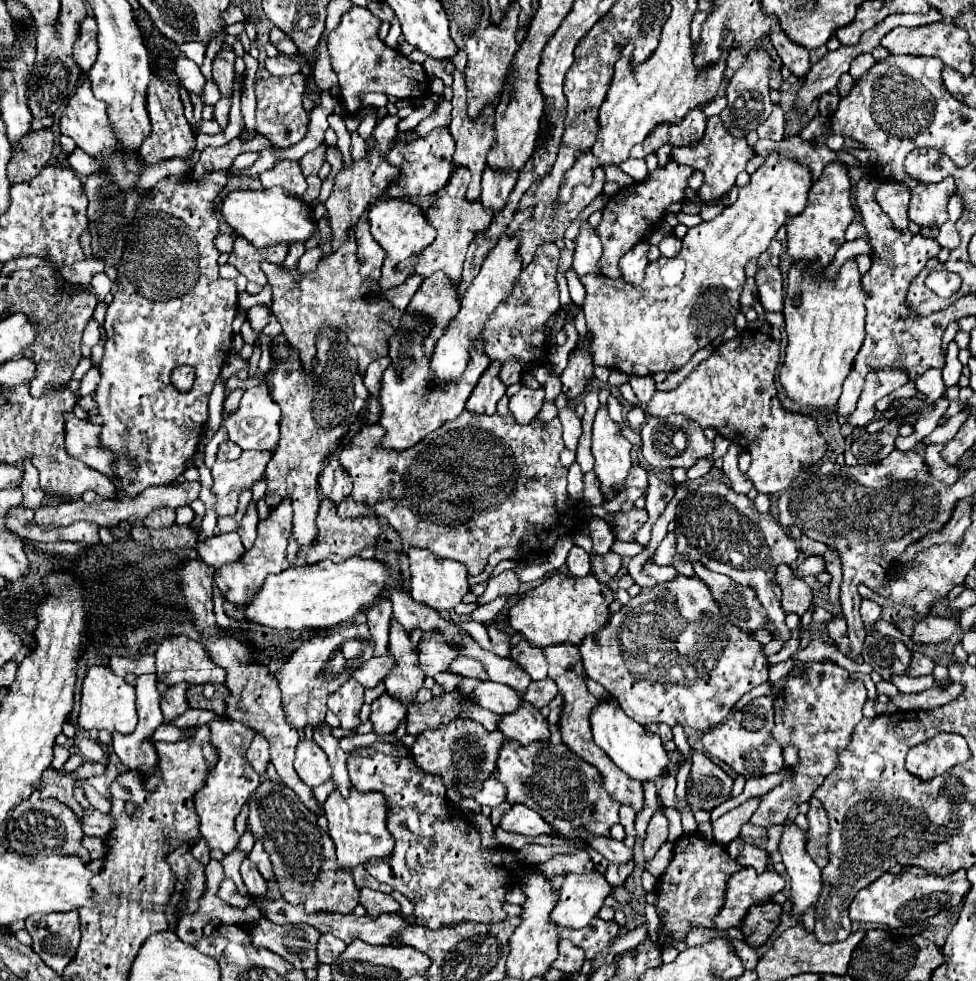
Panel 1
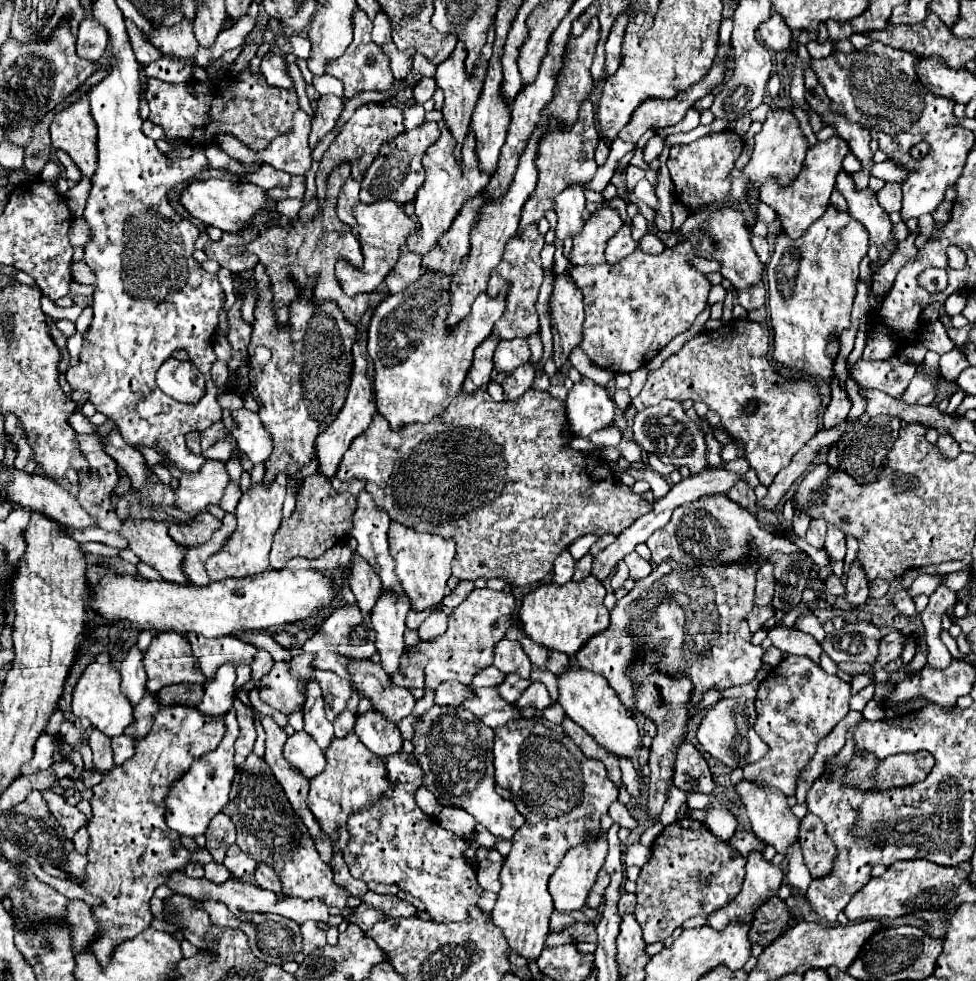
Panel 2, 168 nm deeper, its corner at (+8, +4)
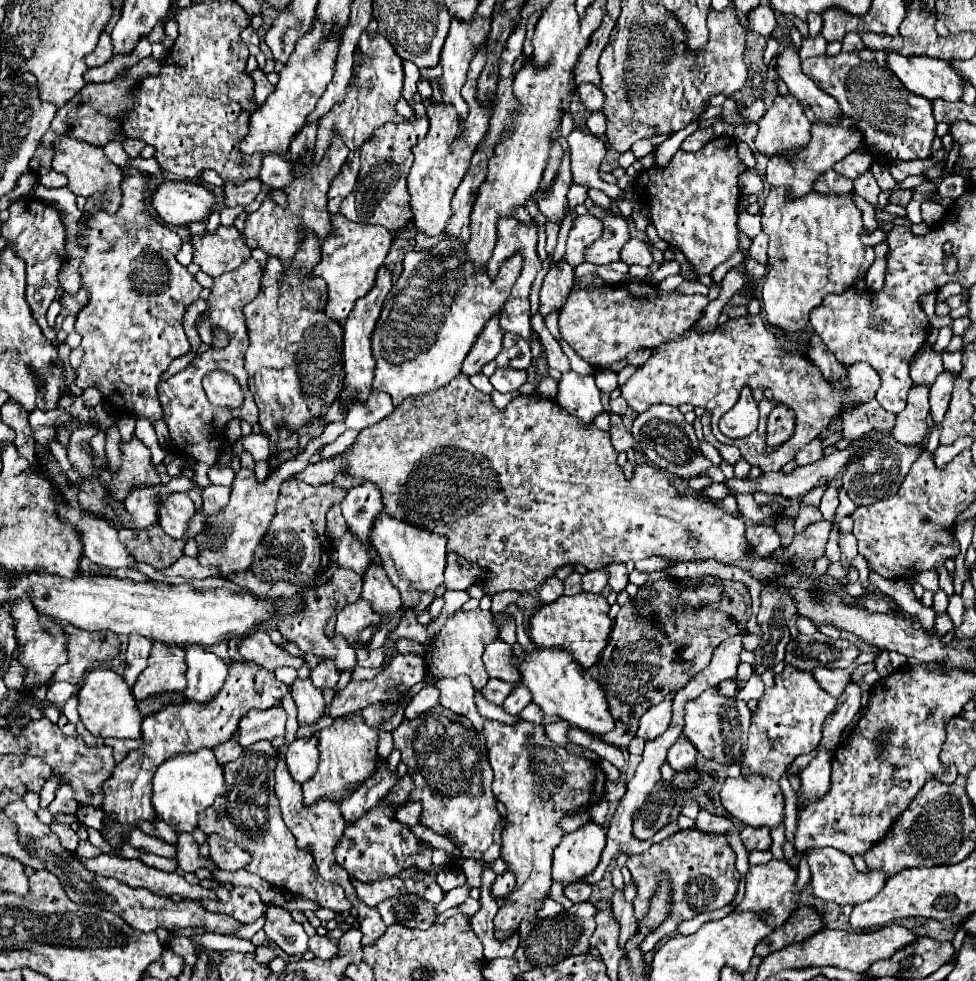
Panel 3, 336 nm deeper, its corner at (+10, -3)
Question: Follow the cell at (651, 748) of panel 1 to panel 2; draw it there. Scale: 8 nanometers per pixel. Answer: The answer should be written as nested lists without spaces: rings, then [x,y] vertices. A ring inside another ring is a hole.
[[[573,665],[557,681],[559,681],[559,703],[565,711],[565,715],[571,717],[579,727],[583,727],[603,749],[607,749],[609,753],[613,753],[619,759],[621,757],[631,759],[641,741],[639,727],[633,721],[631,713],[627,713],[627,709],[623,709],[623,703],[619,701],[617,693],[609,687],[607,679]]]

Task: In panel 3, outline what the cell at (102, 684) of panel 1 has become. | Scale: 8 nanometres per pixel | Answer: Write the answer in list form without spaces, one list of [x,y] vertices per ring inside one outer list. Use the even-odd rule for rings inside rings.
[[[93,668],[79,690],[79,716],[93,736],[101,738],[141,738],[141,720],[135,700],[125,680],[109,668]]]

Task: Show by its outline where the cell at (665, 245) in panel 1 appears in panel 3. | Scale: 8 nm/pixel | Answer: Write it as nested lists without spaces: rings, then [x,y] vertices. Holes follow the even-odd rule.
[[[631,238],[623,248],[621,248],[621,262],[625,264],[641,264],[641,266],[651,266],[653,258],[651,258],[651,250],[649,244],[637,238]]]

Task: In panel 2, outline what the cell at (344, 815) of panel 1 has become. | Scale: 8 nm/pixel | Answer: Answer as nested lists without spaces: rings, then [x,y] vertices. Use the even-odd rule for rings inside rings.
[[[349,733],[345,739],[333,739],[331,749],[325,753],[327,767],[319,777],[311,779],[311,791],[309,791],[309,809],[313,811],[315,819],[319,821],[321,829],[327,835],[337,833],[337,839],[333,843],[333,853],[341,853],[349,843],[349,829],[347,819],[355,811],[367,805],[375,805],[381,801],[383,793],[389,789],[385,765],[381,759],[377,759],[355,733]]]

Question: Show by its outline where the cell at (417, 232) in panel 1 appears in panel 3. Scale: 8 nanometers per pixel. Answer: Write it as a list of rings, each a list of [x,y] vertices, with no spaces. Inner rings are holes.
[[[331,214],[331,226],[333,226],[333,232],[321,244],[323,258],[313,268],[313,272],[309,272],[309,278],[325,280],[327,294],[329,294],[325,314],[331,320],[343,324],[347,320],[355,300],[359,300],[361,296],[365,296],[365,292],[369,292],[369,288],[373,288],[373,280],[377,278],[377,268],[383,264],[385,256],[389,254],[393,234],[381,226],[349,222],[341,214]]]

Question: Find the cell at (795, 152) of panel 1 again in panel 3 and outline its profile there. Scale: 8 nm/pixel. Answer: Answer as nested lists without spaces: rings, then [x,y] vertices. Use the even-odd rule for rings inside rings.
[[[819,34],[816,37],[803,38],[802,45],[799,50],[800,59],[803,61],[815,54],[825,54],[825,46],[827,46],[825,38]]]

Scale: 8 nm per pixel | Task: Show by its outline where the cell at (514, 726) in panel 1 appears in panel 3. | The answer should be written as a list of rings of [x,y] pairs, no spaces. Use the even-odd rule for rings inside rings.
[[[467,676],[457,678],[435,678],[433,686],[439,690],[439,704],[443,708],[449,708],[451,712],[457,712],[473,722],[477,730],[481,730],[483,722],[481,716],[477,716],[475,704],[473,704],[473,686],[469,684]]]

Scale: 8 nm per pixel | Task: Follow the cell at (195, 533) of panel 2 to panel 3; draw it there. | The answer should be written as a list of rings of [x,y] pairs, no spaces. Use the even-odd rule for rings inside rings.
[[[175,492],[175,494],[169,494],[167,498],[159,498],[157,520],[159,520],[159,526],[171,538],[181,538],[187,532],[187,526],[193,514],[195,514],[195,506],[185,492]]]

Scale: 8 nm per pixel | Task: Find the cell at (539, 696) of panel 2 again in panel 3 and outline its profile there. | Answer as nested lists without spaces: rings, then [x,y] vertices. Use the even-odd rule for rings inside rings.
[[[529,704],[521,714],[519,714],[523,720],[531,722],[531,724],[537,724],[537,726],[545,726],[545,724],[553,724],[553,722],[559,722],[557,716],[545,716],[541,712],[541,708],[537,708],[537,704]]]

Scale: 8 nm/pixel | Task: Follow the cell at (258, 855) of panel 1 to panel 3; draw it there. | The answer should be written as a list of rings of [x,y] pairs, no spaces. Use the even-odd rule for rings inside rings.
[[[269,906],[265,916],[267,916],[267,922],[263,930],[267,938],[273,940],[285,954],[305,954],[307,952],[309,936],[305,934],[301,924],[293,922],[287,910]]]

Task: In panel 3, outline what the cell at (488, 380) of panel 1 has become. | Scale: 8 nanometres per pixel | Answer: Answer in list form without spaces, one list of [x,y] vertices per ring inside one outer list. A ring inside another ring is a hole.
[[[495,314],[495,316],[489,318],[485,328],[481,330],[481,336],[477,336],[469,356],[463,362],[461,372],[465,376],[473,376],[477,372],[481,372],[483,364],[495,360],[495,356],[499,354],[501,340],[503,340],[503,332],[501,332],[501,326],[499,326],[499,314]]]

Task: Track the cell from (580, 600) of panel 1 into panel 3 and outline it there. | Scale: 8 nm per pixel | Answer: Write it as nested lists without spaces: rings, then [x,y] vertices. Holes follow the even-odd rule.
[[[601,594],[561,596],[553,604],[539,608],[531,616],[529,634],[537,646],[543,646],[543,648],[561,646],[561,648],[569,650],[573,654],[573,658],[585,670],[589,670],[593,664],[597,664],[599,654],[607,646],[611,630],[613,630],[613,620],[609,620],[607,612],[609,612],[609,604]]]

